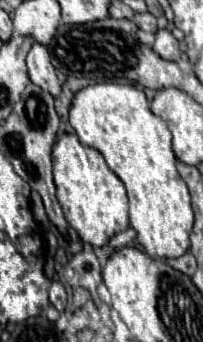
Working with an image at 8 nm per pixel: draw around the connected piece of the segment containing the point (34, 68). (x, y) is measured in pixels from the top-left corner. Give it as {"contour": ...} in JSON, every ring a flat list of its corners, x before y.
{"contour":[[33,45,33,49,27,55,27,69,29,69,29,79,37,87,51,93,53,97,61,95,61,83,57,79,55,67,51,65,49,53,43,45]]}

